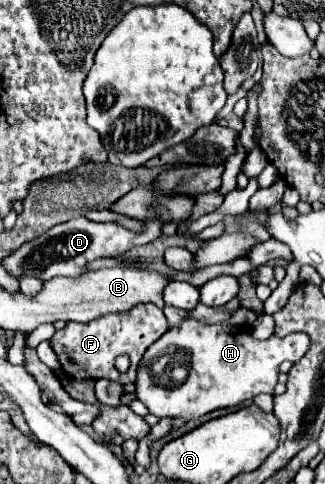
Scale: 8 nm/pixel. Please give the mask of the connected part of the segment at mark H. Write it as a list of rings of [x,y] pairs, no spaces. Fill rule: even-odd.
[[[183,319],[179,327],[171,327],[143,355],[135,383],[137,397],[159,419],[183,417],[193,421],[217,409],[237,407],[259,393],[273,393],[279,365],[285,359],[297,363],[307,347],[309,337],[305,333],[291,333],[283,339],[271,335],[267,341],[259,341],[231,321],[209,325]]]

